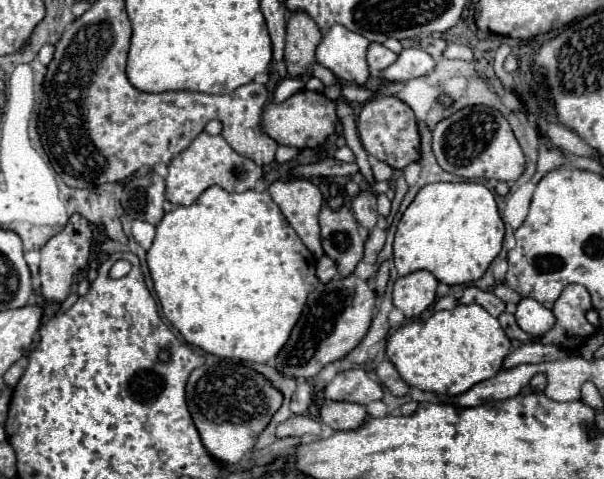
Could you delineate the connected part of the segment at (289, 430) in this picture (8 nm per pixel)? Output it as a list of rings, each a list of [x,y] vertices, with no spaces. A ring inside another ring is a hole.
[[[293,415],[289,417],[287,421],[279,423],[277,425],[277,439],[283,439],[283,437],[303,437],[307,433],[313,433],[313,435],[319,435],[321,433],[321,423],[309,415]]]

